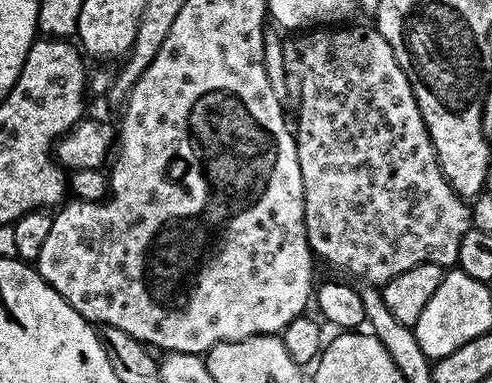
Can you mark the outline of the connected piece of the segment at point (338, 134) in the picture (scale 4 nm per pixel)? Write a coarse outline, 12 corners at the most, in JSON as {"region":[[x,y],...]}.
{"region":[[377,27],[301,43],[310,251],[457,265],[452,190]]}

